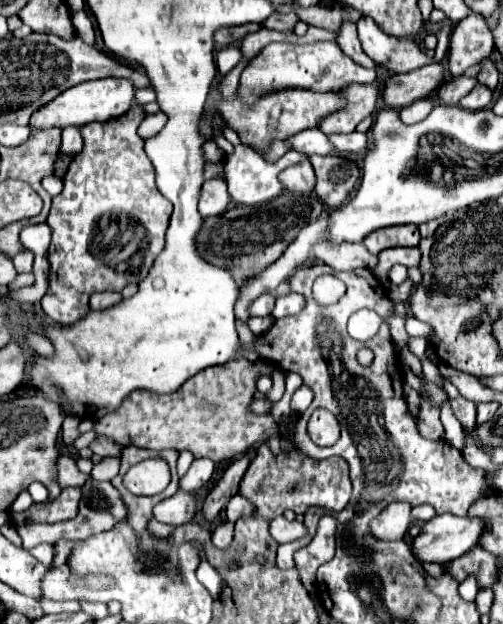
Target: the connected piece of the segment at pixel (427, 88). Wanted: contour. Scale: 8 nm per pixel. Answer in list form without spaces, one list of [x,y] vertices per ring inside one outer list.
[[[432,62],[406,74],[394,74],[384,82],[384,104],[390,108],[404,108],[416,100],[428,98],[444,80],[444,66]]]

